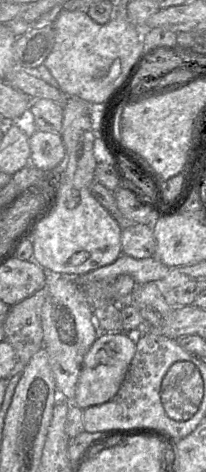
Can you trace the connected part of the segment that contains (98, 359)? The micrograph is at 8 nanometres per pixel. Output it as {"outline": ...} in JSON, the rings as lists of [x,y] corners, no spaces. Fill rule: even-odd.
{"outline":[[[100,333],[84,356],[72,404],[82,410],[110,401],[120,389],[136,352],[134,334]]]}

